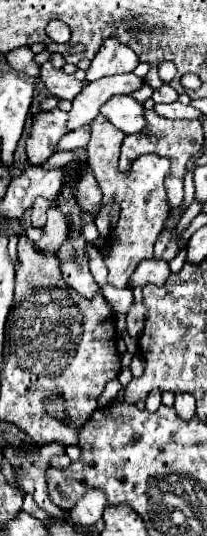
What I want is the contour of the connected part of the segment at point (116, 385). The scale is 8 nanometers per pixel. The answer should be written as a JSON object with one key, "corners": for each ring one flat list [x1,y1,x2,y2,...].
{"corners":[[111,381,107,387,105,387,105,391,103,391,103,397,99,397,99,407,105,407,105,405,109,405,115,397,117,397,117,391,121,389,121,383,119,381]]}

